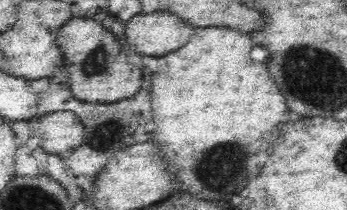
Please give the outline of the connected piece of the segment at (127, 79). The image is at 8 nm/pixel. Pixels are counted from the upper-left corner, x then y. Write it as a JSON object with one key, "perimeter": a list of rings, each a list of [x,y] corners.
{"perimeter":[[[69,18],[59,28],[57,33],[56,44],[61,47],[63,51],[63,59],[65,59],[65,69],[69,73],[68,81],[69,87],[73,92],[73,95],[79,99],[79,101],[87,103],[115,103],[121,101],[121,99],[127,99],[127,97],[133,97],[139,87],[141,87],[141,77],[137,75],[137,67],[133,67],[125,53],[125,49],[121,47],[121,43],[116,39],[117,32],[113,28],[106,28],[103,23],[95,21],[95,19],[85,18]]]}

